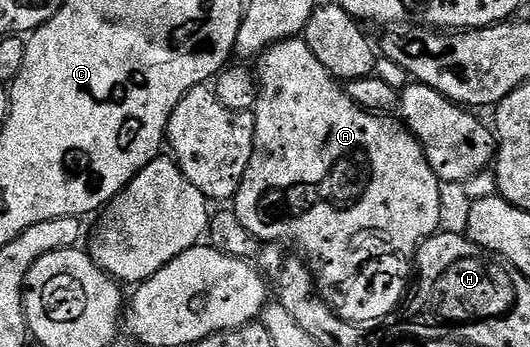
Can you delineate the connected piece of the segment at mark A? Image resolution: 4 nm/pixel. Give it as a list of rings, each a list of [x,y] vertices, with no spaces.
[[[302,37],[286,38],[284,42],[275,42],[268,50],[259,55],[257,77],[259,79],[259,95],[253,111],[255,116],[253,156],[249,160],[249,168],[241,180],[241,188],[235,193],[233,199],[233,209],[235,215],[239,217],[239,225],[252,239],[260,238],[258,240],[260,243],[300,246],[300,248],[295,248],[302,251],[309,259],[311,273],[315,276],[315,289],[327,303],[332,314],[336,314],[341,320],[356,324],[379,324],[379,321],[382,323],[384,320],[390,319],[400,309],[401,303],[408,293],[420,244],[434,234],[440,233],[441,230],[441,226],[439,226],[439,221],[443,218],[443,194],[439,191],[441,183],[433,172],[433,168],[429,168],[429,160],[425,156],[421,144],[411,135],[411,131],[396,121],[394,117],[370,114],[367,110],[362,110],[347,95],[346,89],[331,77],[325,64],[321,64],[321,60],[317,60],[317,56],[313,56],[313,52]]]

